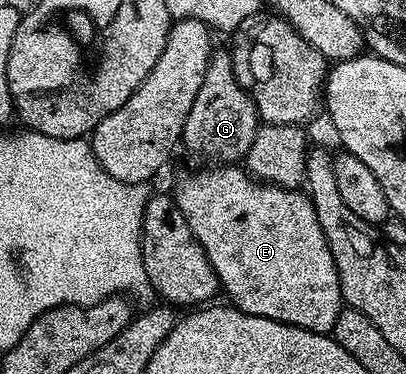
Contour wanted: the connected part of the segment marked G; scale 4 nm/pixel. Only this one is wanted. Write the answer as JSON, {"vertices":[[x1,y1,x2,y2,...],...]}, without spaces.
{"vertices":[[214,50,213,56,209,58,207,73,203,77,203,85,199,85,195,105,191,105,191,113,187,113,184,146,189,146,195,154,209,159,205,161,233,165,244,160,251,149,251,141,255,141,258,126,257,106,253,104,249,93,237,83,230,52]]}

